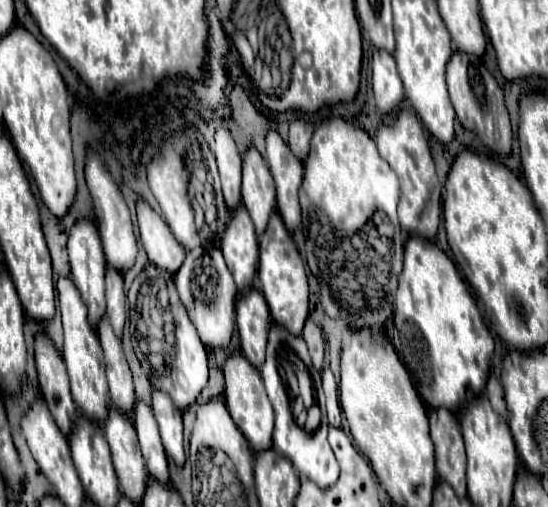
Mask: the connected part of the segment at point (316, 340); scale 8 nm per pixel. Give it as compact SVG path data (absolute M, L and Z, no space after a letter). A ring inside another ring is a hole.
M312 319L306 321L304 325L304 331L302 331L302 337L310 349L310 357L312 357L312 365L322 371L322 365L324 365L324 337L322 337L322 331L314 325Z

